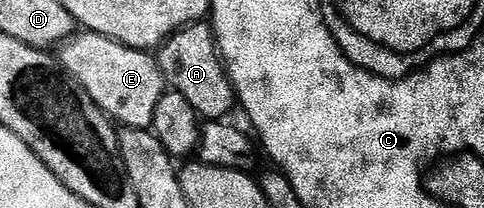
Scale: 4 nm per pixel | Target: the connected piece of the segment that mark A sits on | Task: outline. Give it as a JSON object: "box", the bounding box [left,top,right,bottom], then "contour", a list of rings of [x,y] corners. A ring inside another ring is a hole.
{"box":[156,21,236,120],"contour":[[[205,21],[183,26],[170,35],[157,47],[156,61],[167,87],[184,96],[184,100],[192,104],[198,113],[199,119],[226,120],[231,117],[230,109],[235,109],[236,106],[234,86],[222,65],[213,29]]]}

